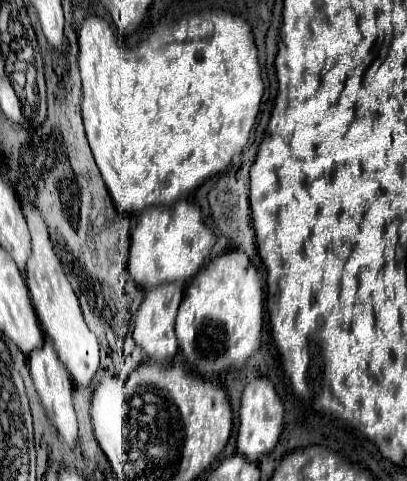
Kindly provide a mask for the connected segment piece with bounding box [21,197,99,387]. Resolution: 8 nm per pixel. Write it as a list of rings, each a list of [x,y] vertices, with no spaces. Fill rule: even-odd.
[[[21,197],[21,205],[23,205],[23,215],[27,219],[31,239],[33,239],[33,253],[27,261],[25,277],[27,277],[27,287],[29,287],[29,295],[31,295],[35,313],[39,317],[43,333],[53,341],[57,357],[65,365],[73,385],[87,387],[99,369],[99,341],[83,321],[79,301],[63,273],[59,255],[49,239],[49,231],[47,231],[43,217],[39,215],[39,211],[33,207],[33,203],[27,197]]]

